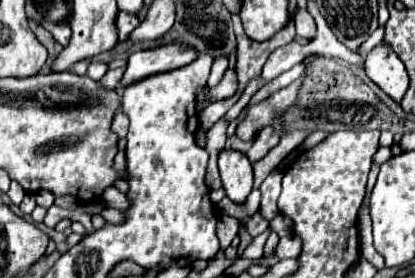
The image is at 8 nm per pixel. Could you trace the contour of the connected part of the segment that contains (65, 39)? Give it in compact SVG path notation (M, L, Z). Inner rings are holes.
M43 22L43 26L53 34L53 38L55 38L59 44L63 44L63 46L69 44L72 30L69 28L68 23L51 24L51 22Z

